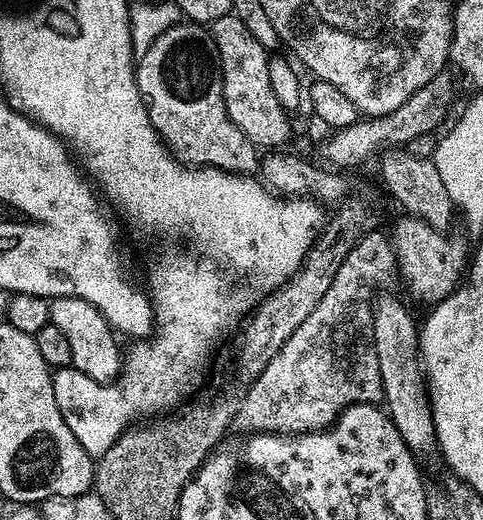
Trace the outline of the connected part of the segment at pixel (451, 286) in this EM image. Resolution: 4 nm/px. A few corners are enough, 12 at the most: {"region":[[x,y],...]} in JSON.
{"region":[[401,217],[391,230],[397,275],[436,305],[467,271],[459,240]]}

